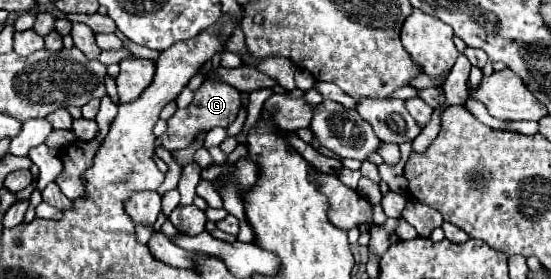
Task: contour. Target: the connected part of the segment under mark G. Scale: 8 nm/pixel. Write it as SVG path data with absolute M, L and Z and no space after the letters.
M205 80L199 86L199 90L195 90L193 102L185 110L177 110L169 118L169 128L161 138L155 140L155 146L165 146L169 152L179 150L179 148L187 148L193 142L193 138L197 136L197 132L211 130L215 126L229 126L237 118L239 106L241 106L241 92L239 90L235 90L229 84L223 84L219 80Z

